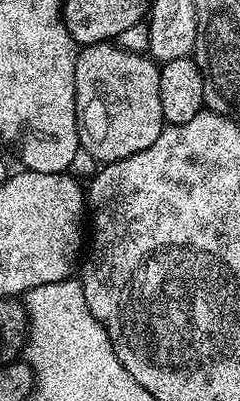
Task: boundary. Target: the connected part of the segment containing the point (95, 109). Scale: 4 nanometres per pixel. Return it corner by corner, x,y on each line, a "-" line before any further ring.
116,42
108,43
91,43
82,46
77,53
75,61
75,101
77,102
77,135
81,138
80,150
85,155
90,155
97,159
98,164
114,163
120,159
131,157
135,153
143,153
143,149
147,149
147,145
152,145
155,137
159,137
162,127
166,126
163,117
163,105
159,105
159,73
160,66
148,54
140,55
139,53
131,53
127,49
123,49

